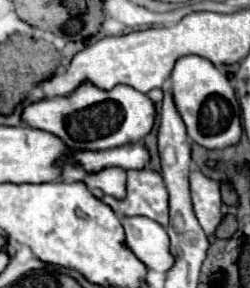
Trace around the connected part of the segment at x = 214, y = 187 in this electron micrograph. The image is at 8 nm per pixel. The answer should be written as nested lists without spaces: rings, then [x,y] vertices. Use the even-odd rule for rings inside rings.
[[[200,170],[190,172],[190,192],[194,214],[202,226],[202,230],[210,236],[216,226],[222,222],[222,196],[216,180],[204,176]]]

